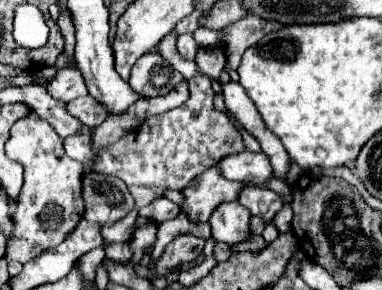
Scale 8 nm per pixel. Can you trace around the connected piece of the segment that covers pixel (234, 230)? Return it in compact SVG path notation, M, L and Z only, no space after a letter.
M236 200L220 204L214 210L214 216L210 216L208 224L212 230L212 238L216 242L236 244L250 238L250 210L242 208Z

